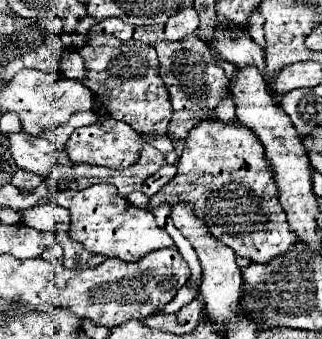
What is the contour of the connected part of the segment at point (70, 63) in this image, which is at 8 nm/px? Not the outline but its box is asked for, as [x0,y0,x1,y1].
[61,49,87,81]

